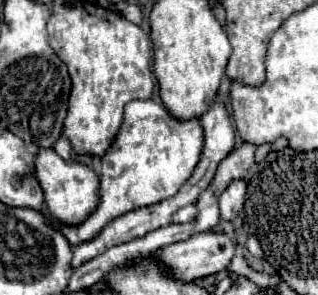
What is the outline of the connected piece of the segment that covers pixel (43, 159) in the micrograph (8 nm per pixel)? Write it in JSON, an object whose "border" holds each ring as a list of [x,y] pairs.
{"border":[[[53,148],[39,150],[35,166],[37,166],[39,184],[45,192],[45,204],[47,204],[51,218],[59,220],[65,226],[79,226],[99,208],[99,202],[101,202],[99,178],[89,166],[83,166],[77,162],[65,162],[63,158],[55,154]]]}

